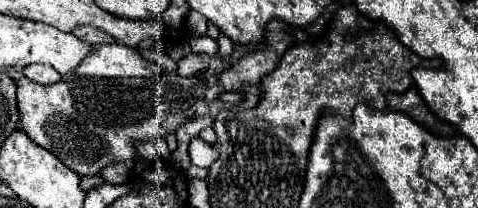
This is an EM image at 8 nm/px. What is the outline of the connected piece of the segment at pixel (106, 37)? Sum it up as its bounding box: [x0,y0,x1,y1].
[72,26,116,46]

